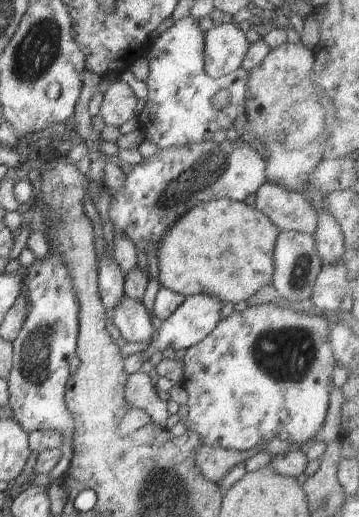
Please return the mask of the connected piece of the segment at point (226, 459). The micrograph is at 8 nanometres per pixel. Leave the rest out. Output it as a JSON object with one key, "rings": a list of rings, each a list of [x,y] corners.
{"rings":[[[203,444],[199,453],[195,456],[197,467],[203,477],[213,483],[219,484],[223,476],[240,463],[245,463],[250,457],[255,456],[263,449],[253,448],[250,452],[240,452],[220,447],[211,447]]]}

